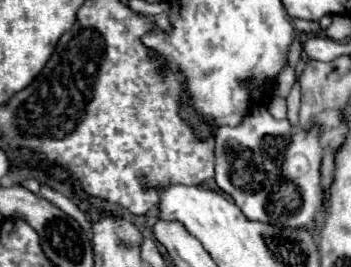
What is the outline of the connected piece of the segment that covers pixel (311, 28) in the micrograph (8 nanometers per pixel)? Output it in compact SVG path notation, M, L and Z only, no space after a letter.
M293 20L293 24L295 24L295 28L297 28L299 32L305 32L305 34L309 34L309 36L319 34L319 30L321 30L319 22L313 22L313 20Z

